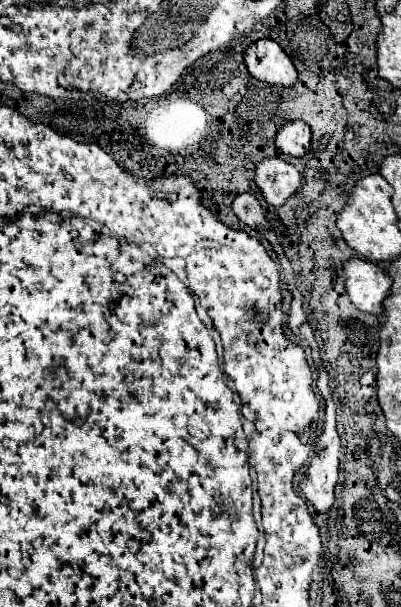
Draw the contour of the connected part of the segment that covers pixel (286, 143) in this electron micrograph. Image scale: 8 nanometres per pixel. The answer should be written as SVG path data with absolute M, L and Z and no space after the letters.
M287 120L275 134L275 146L289 156L305 156L309 152L311 130L303 120Z

